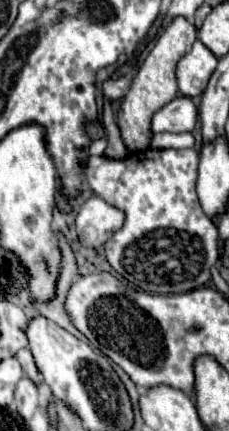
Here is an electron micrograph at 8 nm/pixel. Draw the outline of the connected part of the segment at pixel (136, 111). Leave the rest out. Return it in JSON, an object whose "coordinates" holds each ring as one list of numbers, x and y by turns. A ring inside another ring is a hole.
{"coordinates":[[184,17,172,19,172,23,164,29,164,33,158,37,154,49,150,51,150,55,142,63,142,67,136,73,134,81,130,83,130,89,128,89,128,93,124,95,124,99,120,103,118,127,122,131,122,139,126,143,126,147,132,153,148,149,148,143,150,143,150,137,152,137,152,133,150,133,150,119,152,119,152,115,160,107,164,107,166,103,170,103,172,99,178,97,174,69,176,69,178,59,192,49,194,41,196,41,196,27,194,27,194,23,190,23]]}

